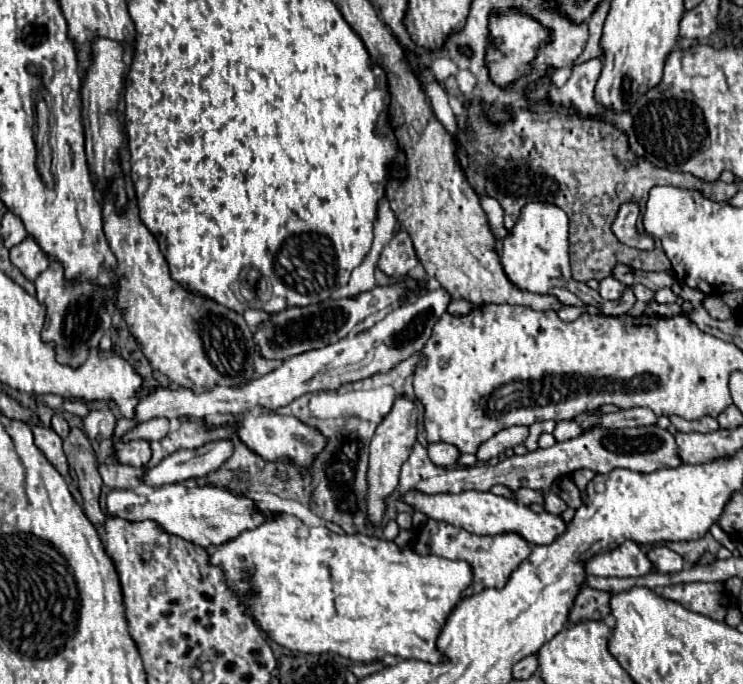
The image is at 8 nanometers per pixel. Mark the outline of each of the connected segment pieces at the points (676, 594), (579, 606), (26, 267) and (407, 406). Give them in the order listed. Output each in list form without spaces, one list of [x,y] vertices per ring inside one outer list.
[[[679,583],[661,589],[661,597],[681,603],[683,607],[701,613],[705,617],[723,621],[727,615],[727,597],[723,593],[723,583]]]
[[[585,587],[575,597],[575,603],[573,603],[571,611],[569,611],[569,623],[579,623],[579,621],[587,621],[587,619],[601,621],[609,613],[611,613],[609,593]]]
[[[27,235],[19,245],[11,249],[11,263],[29,279],[35,281],[35,277],[47,269],[49,257],[47,253],[39,247],[39,243]]]
[[[397,399],[391,413],[387,415],[387,419],[383,419],[383,423],[377,427],[373,439],[371,439],[371,447],[369,447],[369,469],[367,469],[367,517],[369,523],[373,527],[377,527],[385,515],[387,509],[387,497],[393,495],[393,491],[399,485],[399,471],[401,465],[407,461],[407,457],[411,455],[413,443],[415,443],[415,435],[417,435],[417,409],[415,403],[407,401],[407,399]]]

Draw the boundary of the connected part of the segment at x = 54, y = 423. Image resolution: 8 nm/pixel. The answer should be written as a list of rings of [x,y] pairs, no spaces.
[[[53,415],[53,419],[51,419],[51,427],[55,429],[55,433],[57,433],[61,439],[65,439],[65,437],[69,435],[69,431],[71,431],[67,419],[61,417],[61,415]]]

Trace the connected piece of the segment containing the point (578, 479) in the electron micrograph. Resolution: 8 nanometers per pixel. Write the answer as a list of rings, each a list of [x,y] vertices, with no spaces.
[[[579,469],[575,471],[571,477],[573,477],[573,483],[579,487],[579,491],[585,491],[585,485],[595,477],[597,473],[591,471],[591,469]]]

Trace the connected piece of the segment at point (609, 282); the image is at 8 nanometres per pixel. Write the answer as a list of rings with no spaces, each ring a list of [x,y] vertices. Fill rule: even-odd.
[[[605,277],[605,279],[599,283],[599,295],[601,295],[603,299],[615,301],[615,299],[621,297],[623,291],[625,291],[625,287],[623,287],[615,277]]]

